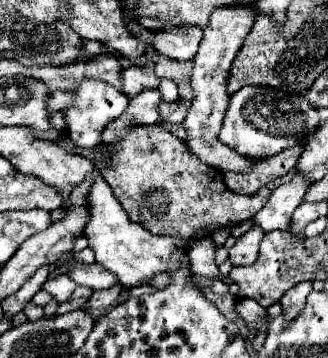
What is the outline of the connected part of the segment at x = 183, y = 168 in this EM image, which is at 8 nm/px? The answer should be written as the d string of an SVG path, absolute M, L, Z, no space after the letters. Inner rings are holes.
M135 126L127 136L113 144L109 156L95 158L95 164L105 164L101 174L113 188L115 198L129 214L131 222L139 222L151 234L159 236L181 236L185 240L213 234L219 228L233 228L243 220L249 220L265 206L271 190L265 186L255 196L233 194L219 170L205 166L195 154L189 154L185 140L175 138L171 132L153 126ZM169 218L177 224L169 224ZM235 218L235 224L225 224Z

